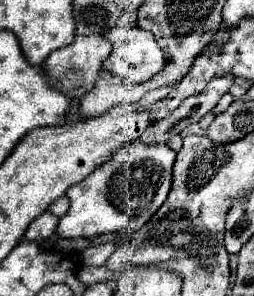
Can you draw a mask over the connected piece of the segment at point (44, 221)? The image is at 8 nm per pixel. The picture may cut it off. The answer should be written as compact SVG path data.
M45 211L43 215L39 215L39 217L37 217L37 219L35 219L35 221L29 225L29 229L27 229L25 237L27 237L29 241L47 239L47 237L51 237L51 235L55 233L57 223L59 223L59 217L55 217L53 213Z

